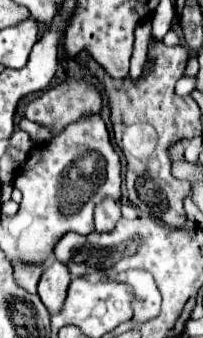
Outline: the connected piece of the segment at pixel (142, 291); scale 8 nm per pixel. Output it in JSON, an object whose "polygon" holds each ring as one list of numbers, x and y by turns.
{"polygon":[[129,270,117,276,117,282,129,284,133,290,133,320,147,322,161,312,161,292,157,290,153,276,145,270]]}

